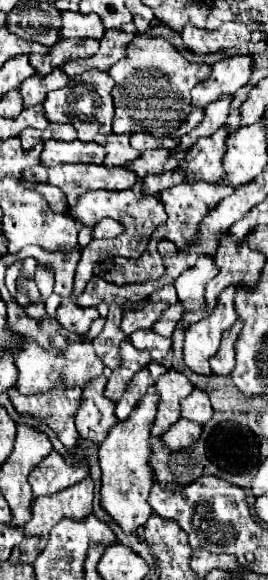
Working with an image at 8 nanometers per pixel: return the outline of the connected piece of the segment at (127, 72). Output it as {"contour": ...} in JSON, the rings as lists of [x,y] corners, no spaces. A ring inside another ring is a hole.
{"contour":[[[135,36],[123,60],[107,70],[115,80],[113,100],[115,100],[115,116],[113,116],[113,132],[115,134],[151,134],[155,138],[171,136],[191,112],[191,88],[203,82],[211,68],[205,64],[190,63],[181,52],[175,50],[163,38]]]}

